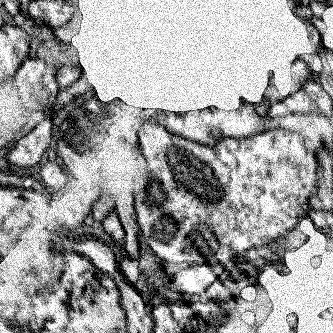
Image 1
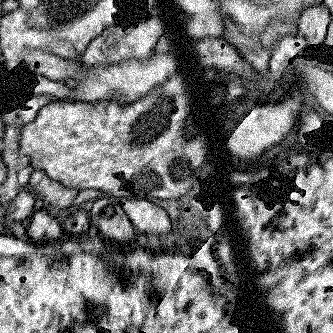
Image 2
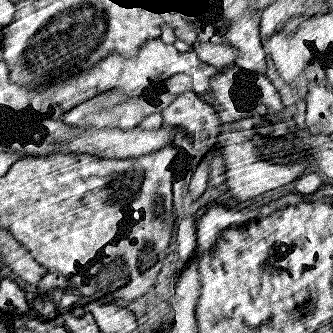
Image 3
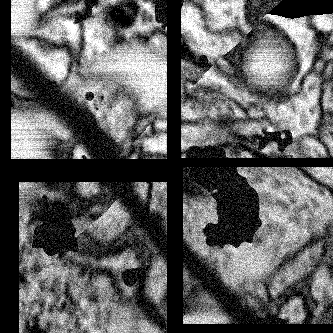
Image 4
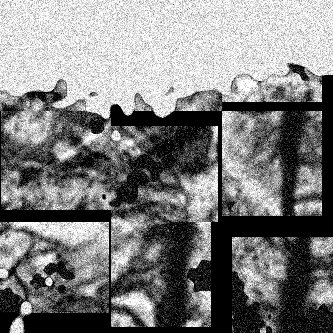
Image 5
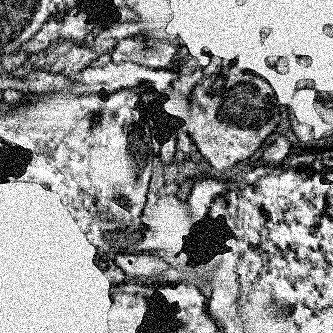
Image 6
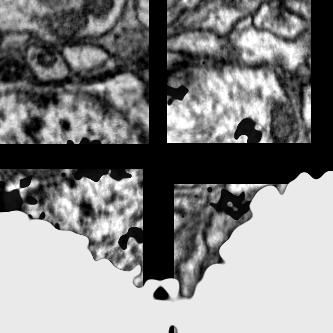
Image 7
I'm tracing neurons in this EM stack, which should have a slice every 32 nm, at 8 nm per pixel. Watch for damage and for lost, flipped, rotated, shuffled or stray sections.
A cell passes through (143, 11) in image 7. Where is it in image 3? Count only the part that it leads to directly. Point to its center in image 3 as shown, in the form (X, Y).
(187, 235)

